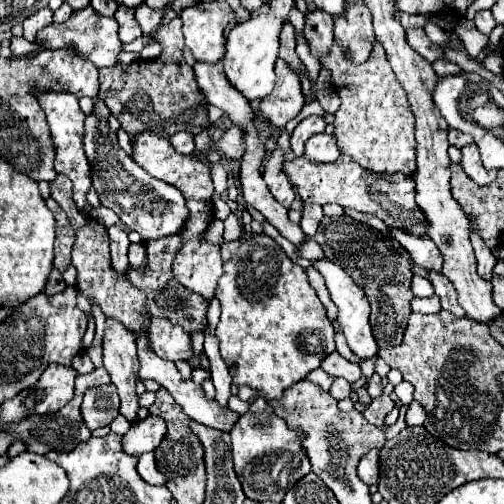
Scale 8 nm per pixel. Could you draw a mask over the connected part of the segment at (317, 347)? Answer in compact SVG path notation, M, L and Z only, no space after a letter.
M253 233L249 239L241 241L239 251L225 263L225 273L217 285L217 301L221 303L217 337L221 343L221 357L229 367L233 383L249 385L267 399L279 399L287 387L301 381L301 377L317 369L321 361L335 351L333 325L315 289L309 285L305 269L293 263L281 245L265 233Z

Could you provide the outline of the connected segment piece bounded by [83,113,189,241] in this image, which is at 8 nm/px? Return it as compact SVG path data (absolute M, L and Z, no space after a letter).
M89 113L85 119L85 135L83 135L85 155L91 167L91 181L99 195L103 207L115 211L119 219L133 231L137 231L143 241L169 237L179 233L187 219L185 199L173 187L165 185L153 177L149 177L117 143L115 131L111 131L107 119L101 119L97 113Z

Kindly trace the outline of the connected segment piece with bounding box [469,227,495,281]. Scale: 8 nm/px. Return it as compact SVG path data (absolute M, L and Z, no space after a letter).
M475 227L469 229L469 237L471 237L471 245L473 245L473 249L475 249L475 257L477 257L477 273L479 273L483 279L491 281L491 279L493 279L491 269L493 269L493 265L495 265L495 259L493 259L489 247L483 243L483 239L481 239L481 235L477 233Z

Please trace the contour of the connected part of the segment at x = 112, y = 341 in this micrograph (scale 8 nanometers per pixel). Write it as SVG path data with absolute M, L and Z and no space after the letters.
M107 321L105 325L107 329L103 337L103 363L121 397L121 415L129 423L135 423L139 409L139 397L135 393L135 381L139 371L135 335L125 327L117 325L117 321Z

